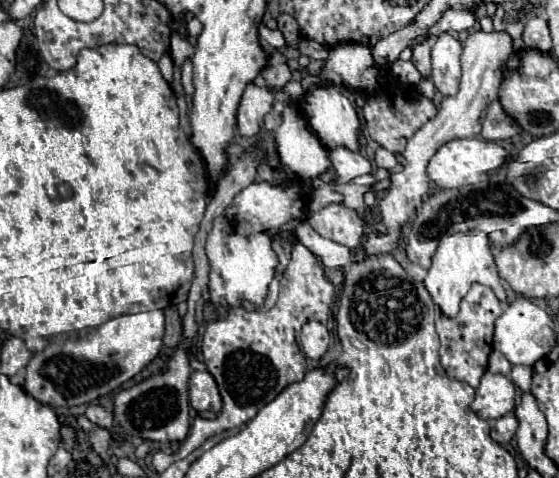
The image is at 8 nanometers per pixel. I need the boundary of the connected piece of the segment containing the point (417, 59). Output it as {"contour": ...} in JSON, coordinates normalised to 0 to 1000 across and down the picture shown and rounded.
{"contour":[[[762,79],[755,84],[744,100],[741,100],[741,117],[737,117],[737,130],[741,138],[766,163],[769,159],[769,100],[776,96],[780,79]]]}

